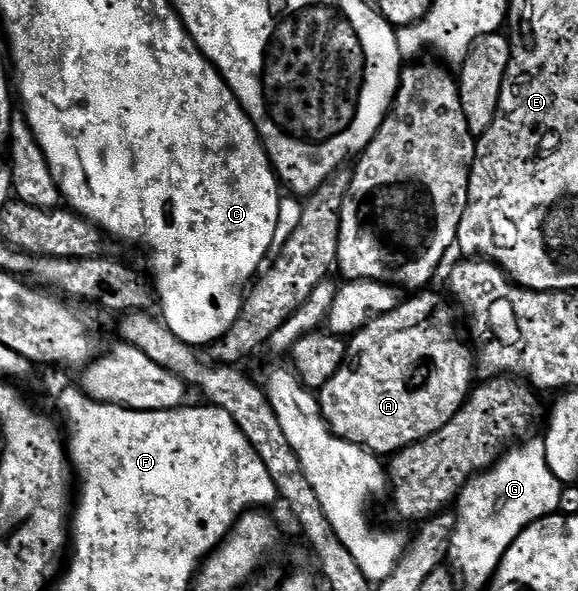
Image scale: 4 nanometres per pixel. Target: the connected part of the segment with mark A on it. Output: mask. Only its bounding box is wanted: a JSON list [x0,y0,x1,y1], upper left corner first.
[318,291,474,455]

